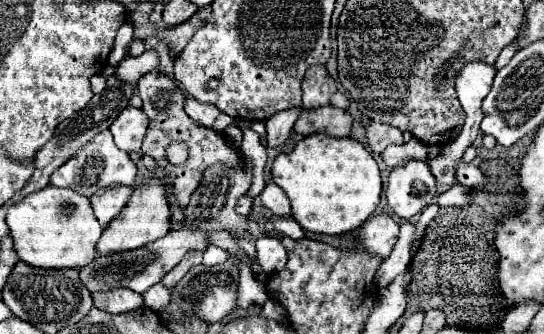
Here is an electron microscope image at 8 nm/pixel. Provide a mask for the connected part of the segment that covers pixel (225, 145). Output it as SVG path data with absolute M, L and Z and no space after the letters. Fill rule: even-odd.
M152 70L144 74L138 82L138 96L142 98L142 110L150 118L150 126L142 144L142 154L150 154L160 166L166 182L172 186L172 196L180 208L186 208L192 192L200 186L204 170L216 162L222 162L230 168L238 168L242 164L242 152L228 140L228 136L220 130L208 130L198 122L192 122L184 112L184 90L160 70ZM174 142L188 146L188 158L182 164L170 164L166 158L166 148Z

